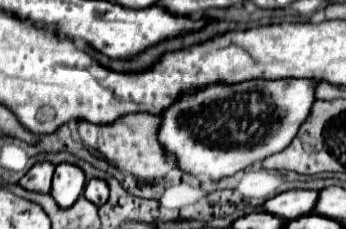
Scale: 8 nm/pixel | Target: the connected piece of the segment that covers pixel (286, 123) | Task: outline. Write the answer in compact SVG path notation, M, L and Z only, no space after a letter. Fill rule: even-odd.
M253 79L237 85L211 85L195 95L185 95L163 111L159 141L169 155L177 157L183 173L207 173L211 179L229 177L291 143L315 101L313 87L315 81L309 79Z

